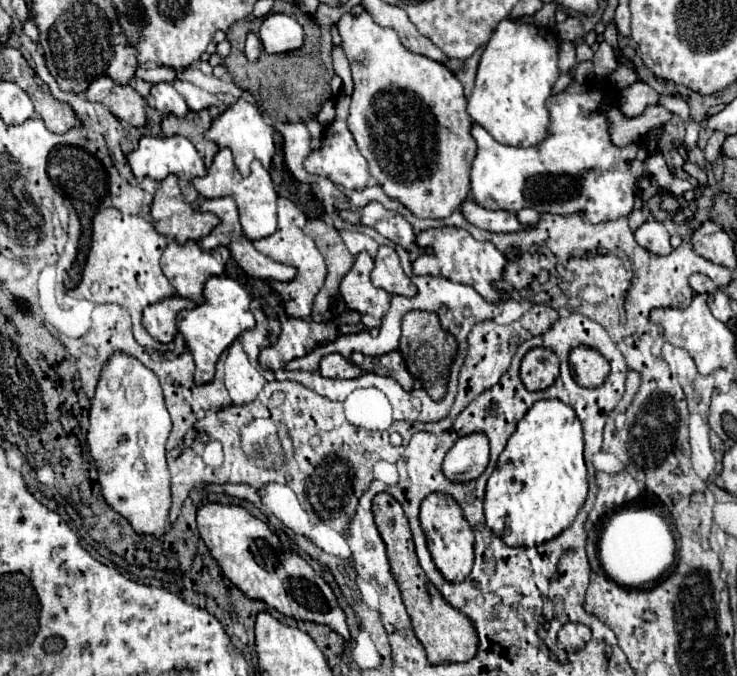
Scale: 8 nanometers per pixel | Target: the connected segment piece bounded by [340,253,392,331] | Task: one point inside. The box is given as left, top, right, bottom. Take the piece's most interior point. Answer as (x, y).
(360, 294)

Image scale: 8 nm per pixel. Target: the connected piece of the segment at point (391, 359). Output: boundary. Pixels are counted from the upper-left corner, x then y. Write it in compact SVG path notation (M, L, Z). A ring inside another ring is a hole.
M398 351L380 355L380 357L366 357L362 353L354 353L350 359L362 371L384 375L384 377L392 377L394 381L398 381L402 385L404 391L412 389L412 375L408 373L406 363L404 363L404 359L402 359L402 355Z

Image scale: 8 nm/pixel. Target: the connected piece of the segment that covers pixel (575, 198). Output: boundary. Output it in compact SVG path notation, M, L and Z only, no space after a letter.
M576 79L560 91L558 95L550 97L546 101L546 107L550 111L550 137L534 147L510 147L498 143L494 137L490 137L480 125L474 123L472 137L478 143L478 153L472 163L470 173L470 187L472 197L478 205L494 211L508 211L516 213L524 207L532 207L538 213L552 213L552 215L584 215L584 223L606 223L616 221L618 217L626 217L632 207L638 193L638 183L648 177L644 163L650 155L660 153L660 141L656 147L648 147L644 137L638 141L632 141L628 145L614 145L610 139L610 123L608 123L608 107L616 103L614 95L608 95L608 91L600 85L580 85Z

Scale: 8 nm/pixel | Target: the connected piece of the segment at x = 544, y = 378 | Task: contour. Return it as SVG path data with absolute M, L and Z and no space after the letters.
M536 347L528 351L520 365L520 377L528 391L542 391L558 377L558 357L552 349Z

